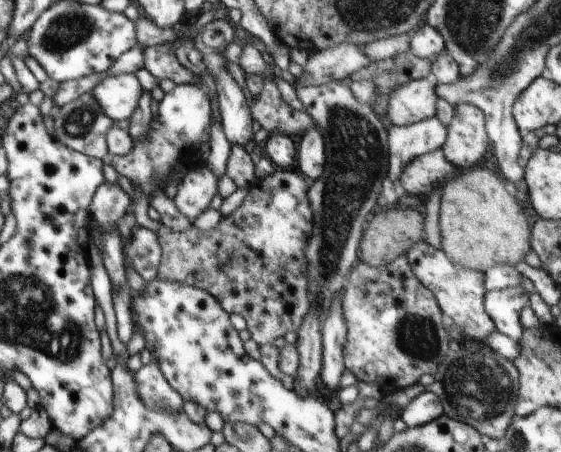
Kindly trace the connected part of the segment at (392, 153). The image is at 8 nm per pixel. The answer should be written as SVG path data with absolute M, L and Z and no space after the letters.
M436 116L409 126L390 127L387 131L388 179L398 181L413 159L442 148L446 138L447 127Z

